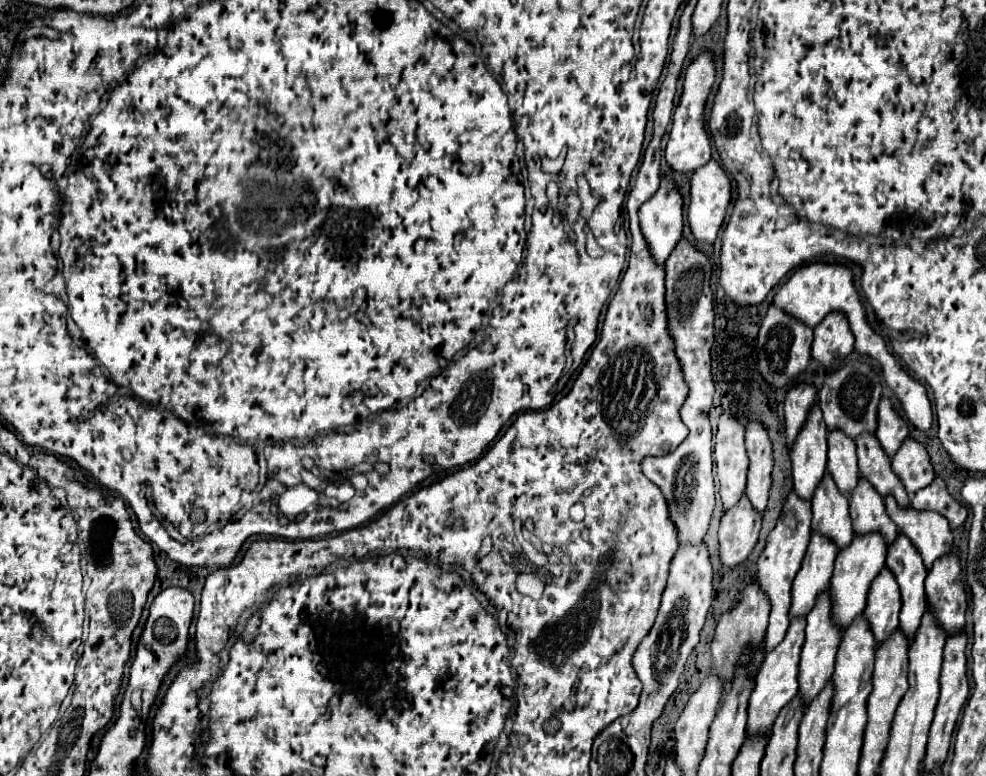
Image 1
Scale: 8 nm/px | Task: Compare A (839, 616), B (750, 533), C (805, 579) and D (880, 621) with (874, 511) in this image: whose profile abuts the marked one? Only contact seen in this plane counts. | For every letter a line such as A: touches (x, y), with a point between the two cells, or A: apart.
A: touches (874, 533)
B: apart
C: apart
D: apart

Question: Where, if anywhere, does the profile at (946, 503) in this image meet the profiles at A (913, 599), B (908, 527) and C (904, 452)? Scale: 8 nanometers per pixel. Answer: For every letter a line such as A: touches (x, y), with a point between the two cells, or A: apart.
A: apart
B: touches (933, 511)
C: touches (923, 487)

